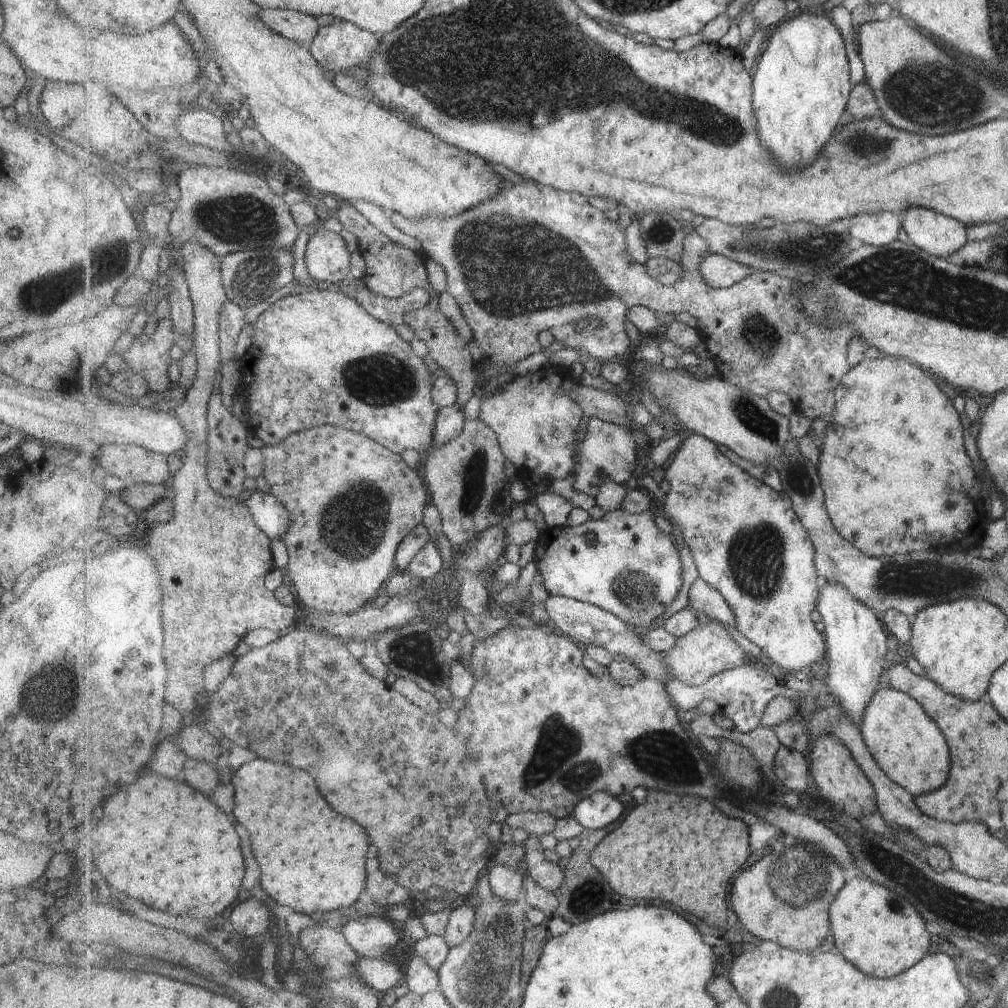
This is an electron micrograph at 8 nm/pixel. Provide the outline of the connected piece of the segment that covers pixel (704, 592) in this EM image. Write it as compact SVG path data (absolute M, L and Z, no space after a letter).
M699 577L689 592L689 606L699 613L707 615L713 621L732 626L740 632L738 620L732 606L706 580Z

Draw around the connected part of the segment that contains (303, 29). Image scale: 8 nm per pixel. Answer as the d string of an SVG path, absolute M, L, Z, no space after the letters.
M264 9L262 19L274 31L304 46L310 46L321 30L313 15L299 11Z

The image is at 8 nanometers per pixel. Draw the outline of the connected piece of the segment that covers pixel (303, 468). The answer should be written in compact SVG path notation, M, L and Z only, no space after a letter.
M319 426L319 428L313 428L313 430L305 430L305 432L299 432L299 434L295 433L279 444L264 444L259 450L264 456L263 476L270 485L271 494L285 505L292 516L292 525L284 538L284 542L289 554L288 574L294 583L299 605L320 612L344 615L356 613L363 606L367 606L383 593L386 582L396 571L396 552L399 550L400 544L404 542L406 536L409 536L415 528L424 522L425 509L432 503L426 483L421 481L416 470L405 464L405 460L399 454L391 452L367 435L349 432L349 430L343 430L343 428L337 428L337 426Z

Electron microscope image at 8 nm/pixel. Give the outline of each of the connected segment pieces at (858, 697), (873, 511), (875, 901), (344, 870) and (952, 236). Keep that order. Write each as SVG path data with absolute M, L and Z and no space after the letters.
M821 581L817 610L825 626L826 638L829 639L830 666L825 684L830 698L835 698L843 712L861 728L879 682L887 638L873 614L873 609L859 600L847 587L835 581Z
M883 354L875 359L866 358L861 364L852 367L844 376L840 386L836 388L835 418L836 429L829 426L826 429L818 471L822 478L829 516L842 537L845 537L851 544L870 557L895 556L897 553L907 554L925 550L947 553L961 552L979 546L983 530L989 521L987 504L979 493L980 489L977 486L978 481L973 472L971 461L963 449L963 431L959 424L958 412L955 411L951 399L939 391L928 373L902 358L893 358Z
M867 877L855 878L837 893L837 900L832 902L831 920L833 920L833 936L839 952L861 972L873 976L873 978L891 978L913 964L923 959L927 946L929 946L929 934L923 926L923 920L915 912L912 904L899 894L891 892L880 884L874 883Z
M257 758L244 764L241 768L238 768L233 772L233 778L231 782L235 786L235 816L237 820L249 830L251 834L251 842L253 842L253 850L255 850L255 856L259 856L259 864L261 864L261 870L263 870L263 888L265 892L274 898L274 900L281 905L290 906L294 911L303 912L303 914L313 914L313 912L331 912L331 910L339 910L340 908L353 907L361 898L363 890L365 890L365 880L367 880L367 872L365 872L365 864L367 864L367 852L369 852L369 836L365 832L365 828L361 824L357 824L355 820L347 818L347 816L341 816L339 812L335 812L327 800L323 796L319 796L319 788L315 784L315 780L295 768L295 766L289 766L289 763L280 763L277 761L270 761L263 758Z
M909 207L899 212L899 217L909 243L931 256L944 259L966 243L964 225L933 210Z

